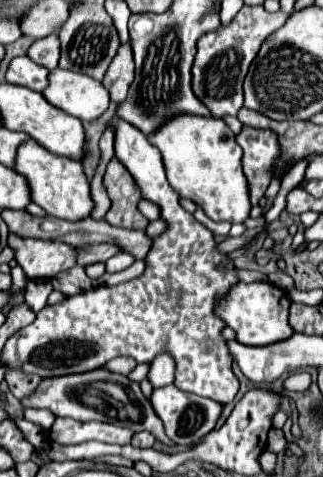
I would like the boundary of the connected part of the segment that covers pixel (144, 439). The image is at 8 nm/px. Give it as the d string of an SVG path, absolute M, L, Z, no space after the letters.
M137 432L131 438L131 446L137 446L137 448L151 448L153 442L155 442L155 436L147 432Z

